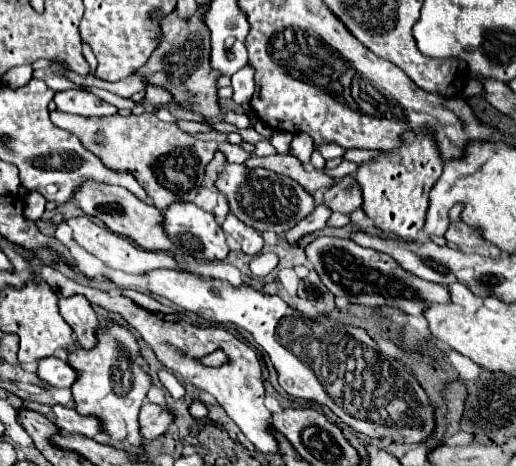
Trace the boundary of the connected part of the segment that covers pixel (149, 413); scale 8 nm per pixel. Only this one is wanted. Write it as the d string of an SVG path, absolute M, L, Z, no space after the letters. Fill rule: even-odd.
M146 403L140 411L140 433L146 441L152 441L166 433L166 429L174 423L174 413L168 407Z

